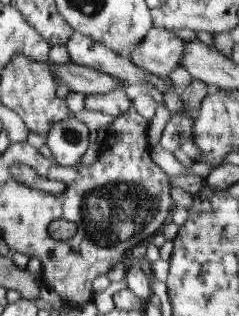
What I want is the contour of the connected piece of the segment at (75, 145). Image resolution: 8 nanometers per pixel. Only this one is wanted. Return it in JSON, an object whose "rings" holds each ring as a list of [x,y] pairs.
{"rings":[[[71,116],[55,123],[46,137],[46,145],[52,151],[58,165],[62,167],[80,164],[88,149],[88,127],[86,124],[78,123],[78,120]]]}

